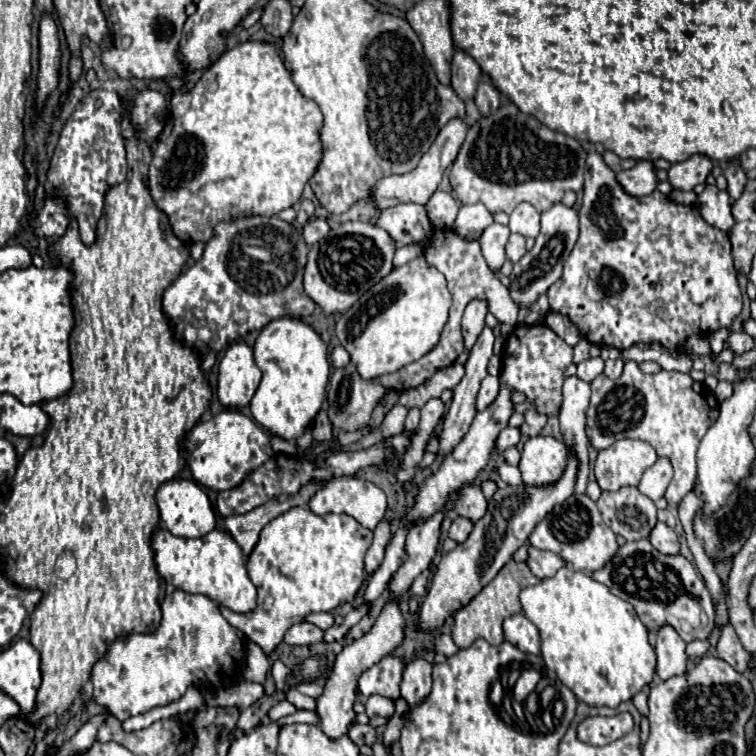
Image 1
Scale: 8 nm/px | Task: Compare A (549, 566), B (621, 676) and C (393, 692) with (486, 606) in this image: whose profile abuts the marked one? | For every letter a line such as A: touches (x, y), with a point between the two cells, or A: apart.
A: touches (532, 572)
B: touches (522, 590)
C: apart

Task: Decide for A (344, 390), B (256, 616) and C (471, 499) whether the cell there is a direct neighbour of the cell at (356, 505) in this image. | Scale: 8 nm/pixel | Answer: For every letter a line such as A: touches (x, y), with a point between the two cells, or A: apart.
A: apart
B: touches (341, 513)
C: apart

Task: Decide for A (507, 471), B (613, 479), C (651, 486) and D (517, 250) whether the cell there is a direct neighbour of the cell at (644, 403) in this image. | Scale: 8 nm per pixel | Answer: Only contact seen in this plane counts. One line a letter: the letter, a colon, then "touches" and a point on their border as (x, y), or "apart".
A: apart
B: touches (633, 438)
C: touches (672, 473)
D: apart

